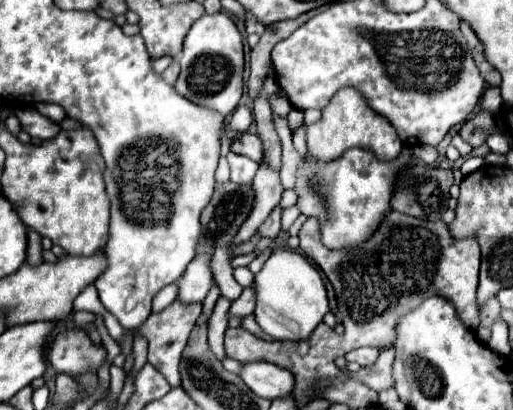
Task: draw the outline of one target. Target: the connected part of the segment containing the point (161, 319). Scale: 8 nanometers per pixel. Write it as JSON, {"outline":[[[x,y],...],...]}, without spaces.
{"outline":[[[173,302],[159,314],[151,314],[147,318],[147,322],[137,330],[139,334],[143,334],[149,340],[149,364],[153,364],[165,376],[165,380],[171,384],[171,388],[177,388],[181,384],[181,376],[179,376],[181,352],[189,340],[189,334],[193,330],[199,314],[201,314],[201,304],[183,306],[179,302]]]}

